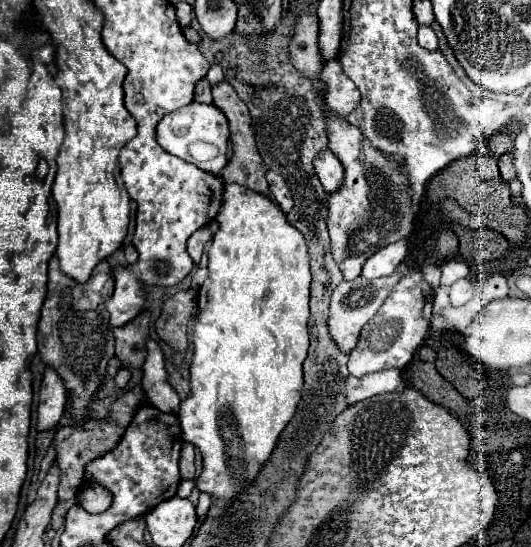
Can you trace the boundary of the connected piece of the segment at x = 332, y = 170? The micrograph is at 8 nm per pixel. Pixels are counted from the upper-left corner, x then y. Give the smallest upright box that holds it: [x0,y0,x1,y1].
[314,152,344,194]

